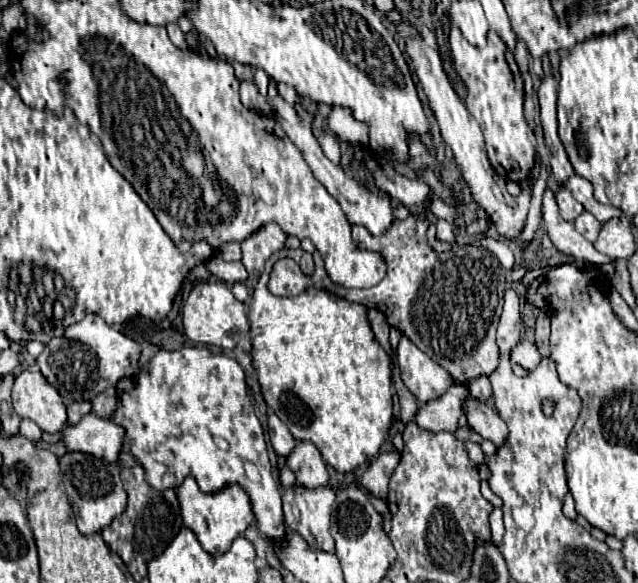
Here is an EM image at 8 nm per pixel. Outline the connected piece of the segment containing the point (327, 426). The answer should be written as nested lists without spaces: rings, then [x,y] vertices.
[[[303,249],[275,251],[267,261],[263,275],[259,277],[249,307],[251,323],[251,357],[259,377],[259,385],[267,405],[275,415],[289,427],[297,441],[311,441],[321,451],[325,463],[339,473],[353,471],[365,465],[379,453],[393,419],[393,397],[391,397],[391,359],[387,351],[377,343],[371,325],[367,321],[367,307],[361,303],[345,301],[323,289],[309,287],[297,297],[275,297],[267,289],[269,273],[279,257],[293,257],[301,271],[314,272],[312,254]]]

